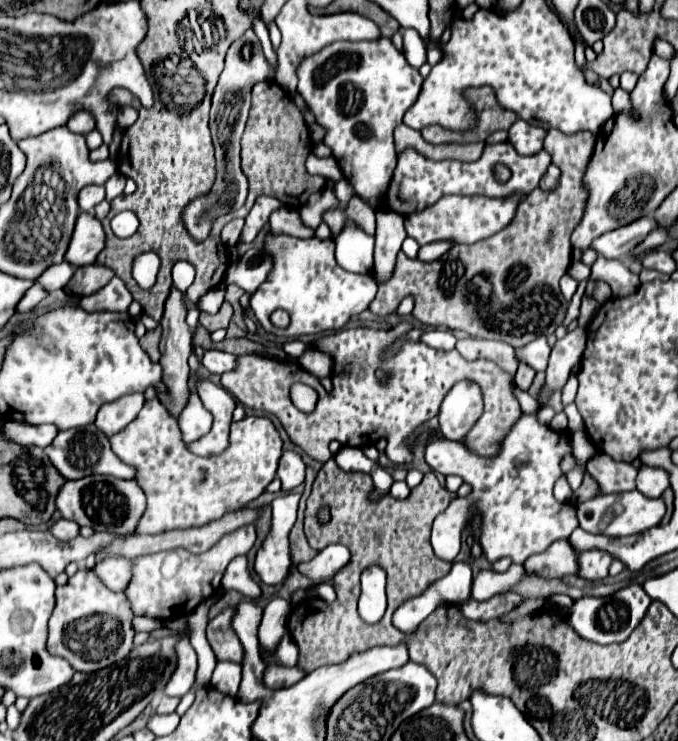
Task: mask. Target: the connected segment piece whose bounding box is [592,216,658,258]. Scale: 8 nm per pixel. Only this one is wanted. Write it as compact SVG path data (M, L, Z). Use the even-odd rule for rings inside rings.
M642 216L632 224L602 234L592 242L592 248L606 258L622 258L622 254L630 254L636 248L636 244L640 244L656 228L658 222L652 216Z

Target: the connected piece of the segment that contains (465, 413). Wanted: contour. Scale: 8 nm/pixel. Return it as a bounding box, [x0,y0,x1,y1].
[438,380,482,440]

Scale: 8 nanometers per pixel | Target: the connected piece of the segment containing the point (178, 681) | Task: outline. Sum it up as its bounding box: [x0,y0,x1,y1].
[164,638,198,696]

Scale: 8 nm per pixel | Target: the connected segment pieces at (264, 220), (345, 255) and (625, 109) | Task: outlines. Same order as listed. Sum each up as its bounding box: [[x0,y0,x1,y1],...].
[[242,196,284,242],[334,220,374,274],[612,88,638,118]]

